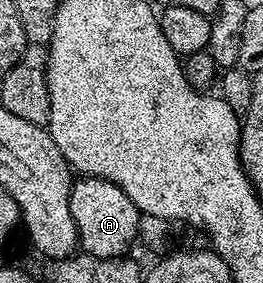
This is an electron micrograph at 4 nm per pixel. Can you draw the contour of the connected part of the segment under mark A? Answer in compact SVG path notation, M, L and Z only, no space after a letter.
M81 176L71 188L69 204L77 225L79 246L84 253L96 258L123 258L130 253L133 241L138 241L142 213L135 208L135 204L131 204L131 196L127 196L123 188L102 178Z

